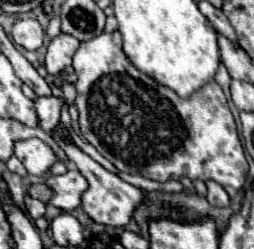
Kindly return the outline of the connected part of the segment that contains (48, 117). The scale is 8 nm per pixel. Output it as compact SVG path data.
M50 96L50 98L36 98L34 102L34 110L38 116L38 128L42 128L44 132L52 132L58 122L60 122L60 108L62 108L60 98Z

